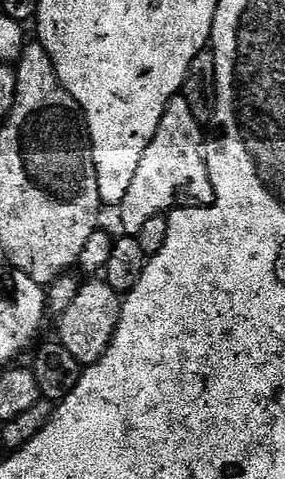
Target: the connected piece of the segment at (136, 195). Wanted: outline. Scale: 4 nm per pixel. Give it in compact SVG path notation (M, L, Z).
M183 94L175 95L164 110L154 141L150 141L146 153L142 153L142 162L138 164L138 173L134 173L134 181L130 181L130 189L126 189L126 197L120 202L118 214L124 226L123 234L135 237L150 217L171 212L177 207L211 207L216 202L204 160L206 139L203 134L200 136L200 131L202 125L194 117Z

